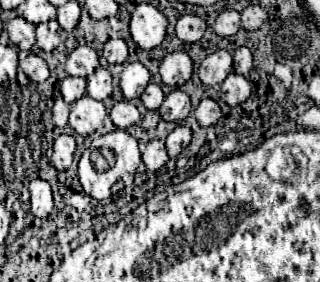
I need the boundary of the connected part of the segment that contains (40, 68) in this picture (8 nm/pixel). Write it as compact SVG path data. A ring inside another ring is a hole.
M28 53L28 55L20 61L20 69L26 73L26 77L28 77L32 83L42 83L42 81L46 81L48 75L50 75L46 61L44 61L40 55L34 55L34 53Z

